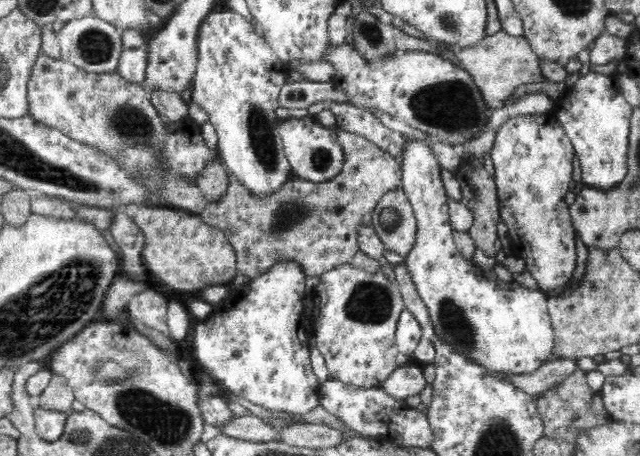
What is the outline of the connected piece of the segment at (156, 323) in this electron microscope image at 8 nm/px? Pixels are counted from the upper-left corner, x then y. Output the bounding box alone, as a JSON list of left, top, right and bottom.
[127,291,170,337]

